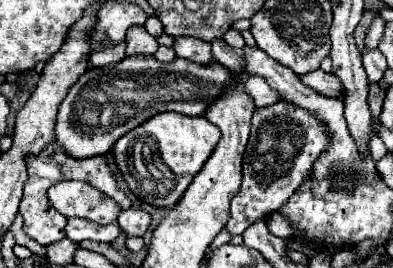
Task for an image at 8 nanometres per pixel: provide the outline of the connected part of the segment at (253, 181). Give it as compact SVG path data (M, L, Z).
M276 102L272 106L254 110L252 130L242 162L242 186L232 198L232 216L226 224L230 236L242 234L252 220L266 218L276 212L276 208L286 204L302 180L308 178L316 156L328 148L326 138L328 132L324 132L324 126L294 104Z

